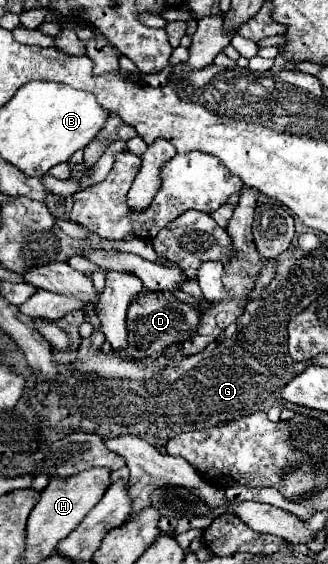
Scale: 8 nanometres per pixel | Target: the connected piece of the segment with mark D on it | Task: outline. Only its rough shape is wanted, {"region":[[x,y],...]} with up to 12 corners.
{"region":[[142,291],[128,305],[130,347],[146,359],[188,341],[202,313],[174,291]]}

